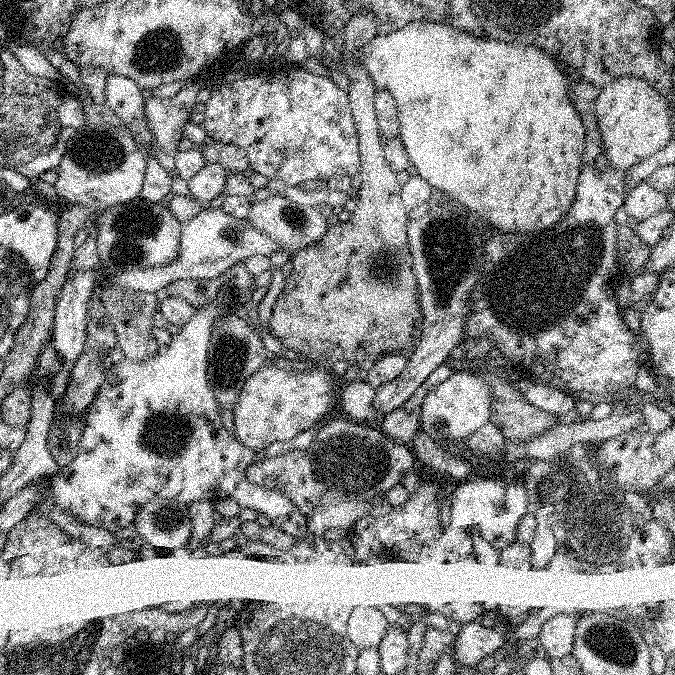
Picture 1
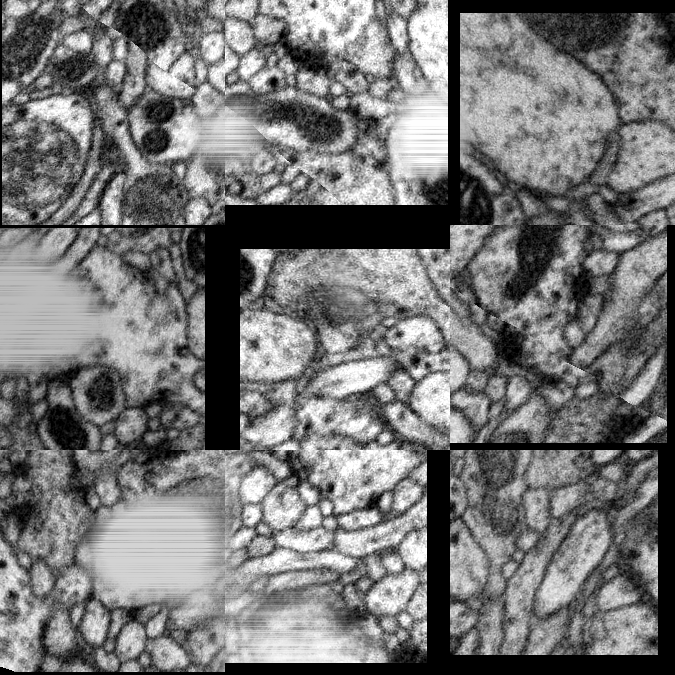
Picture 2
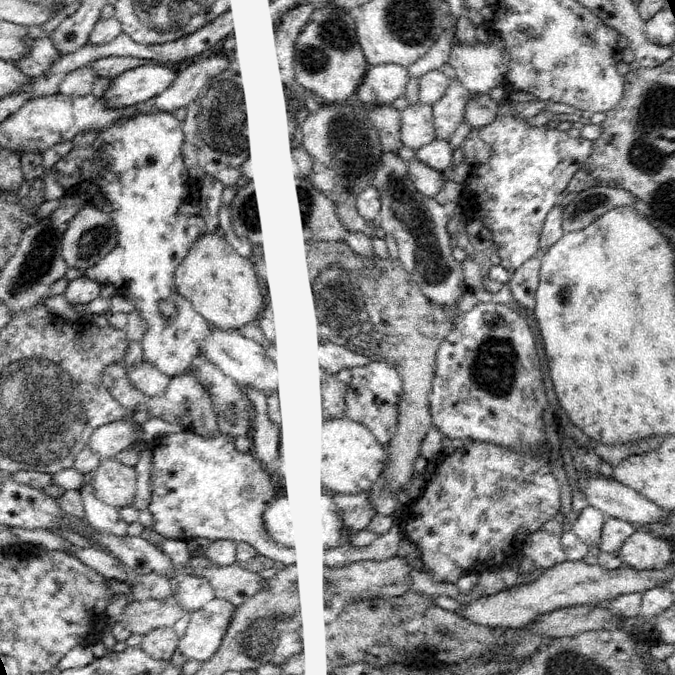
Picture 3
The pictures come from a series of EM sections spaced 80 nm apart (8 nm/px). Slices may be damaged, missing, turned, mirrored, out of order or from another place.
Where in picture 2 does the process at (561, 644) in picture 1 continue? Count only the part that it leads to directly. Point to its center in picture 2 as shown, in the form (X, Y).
(418, 551)

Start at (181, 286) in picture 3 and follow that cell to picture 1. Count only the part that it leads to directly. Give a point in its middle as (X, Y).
(275, 405)

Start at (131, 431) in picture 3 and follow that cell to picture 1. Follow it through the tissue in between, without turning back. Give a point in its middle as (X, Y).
(366, 627)

